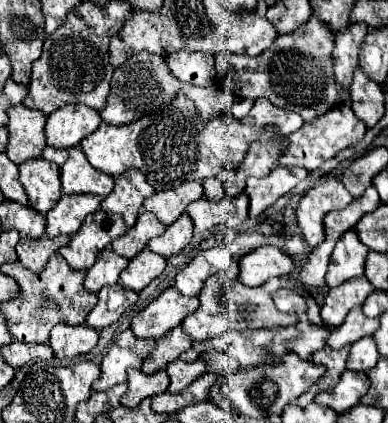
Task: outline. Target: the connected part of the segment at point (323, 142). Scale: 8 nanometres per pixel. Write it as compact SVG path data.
M337 105L333 109L329 109L325 115L317 117L313 123L305 123L299 131L291 133L287 137L289 145L287 149L279 155L277 163L279 165L287 165L287 167L305 167L307 171L313 171L317 169L321 163L325 163L327 159L335 157L339 151L351 147L351 145L357 145L363 135L365 135L365 125L355 117L355 113L351 111L349 105Z

